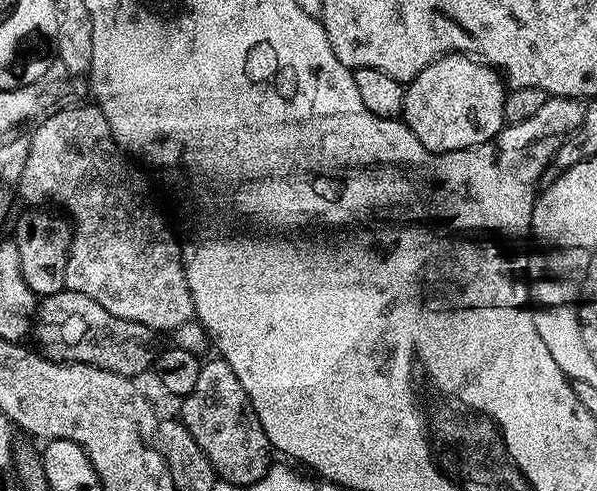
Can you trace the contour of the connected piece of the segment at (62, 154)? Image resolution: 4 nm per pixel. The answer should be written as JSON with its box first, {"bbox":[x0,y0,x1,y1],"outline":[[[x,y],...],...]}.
{"bbox":[19,105,194,333],"outline":[[[74,105],[65,107],[59,113],[49,115],[47,118],[40,120],[37,127],[29,135],[29,148],[27,149],[27,165],[23,165],[23,177],[19,188],[19,195],[22,200],[26,199],[29,205],[45,205],[50,199],[53,203],[58,203],[62,207],[60,210],[71,220],[71,230],[73,239],[69,242],[69,256],[67,257],[67,277],[65,285],[68,290],[75,293],[87,293],[91,301],[99,301],[107,313],[127,321],[135,321],[139,325],[147,325],[151,330],[158,333],[172,333],[183,321],[194,318],[193,302],[191,301],[191,289],[187,289],[187,277],[185,276],[185,266],[181,260],[183,250],[182,244],[177,243],[173,236],[173,231],[165,227],[165,219],[161,216],[161,211],[157,208],[157,203],[153,200],[153,195],[149,192],[149,187],[145,184],[145,179],[132,167],[130,156],[122,151],[121,146],[115,141],[111,133],[111,125],[107,125],[107,117],[103,117],[101,108],[96,105]]]}

